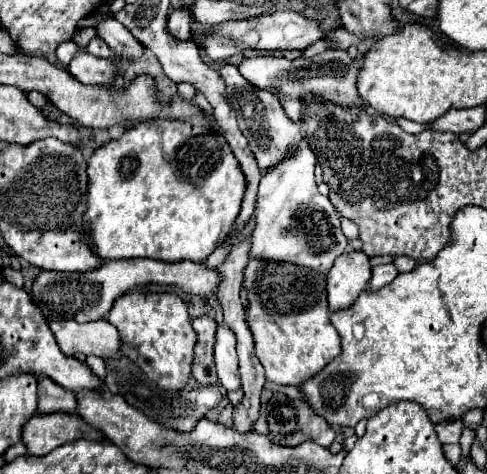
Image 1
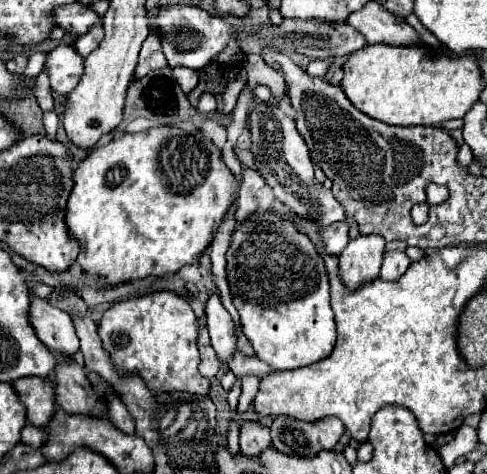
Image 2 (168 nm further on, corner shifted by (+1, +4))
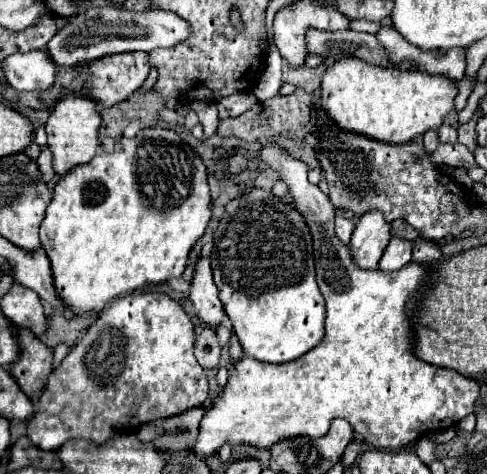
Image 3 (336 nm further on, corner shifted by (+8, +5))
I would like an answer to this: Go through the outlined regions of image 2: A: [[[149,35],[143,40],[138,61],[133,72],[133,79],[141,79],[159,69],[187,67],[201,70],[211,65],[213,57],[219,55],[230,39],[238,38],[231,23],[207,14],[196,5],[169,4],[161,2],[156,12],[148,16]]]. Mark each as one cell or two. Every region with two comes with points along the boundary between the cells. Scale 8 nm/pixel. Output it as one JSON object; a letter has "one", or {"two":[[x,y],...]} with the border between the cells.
{"A":{"two":[[150,31],[153,30],[158,35],[159,45],[169,66]]}}

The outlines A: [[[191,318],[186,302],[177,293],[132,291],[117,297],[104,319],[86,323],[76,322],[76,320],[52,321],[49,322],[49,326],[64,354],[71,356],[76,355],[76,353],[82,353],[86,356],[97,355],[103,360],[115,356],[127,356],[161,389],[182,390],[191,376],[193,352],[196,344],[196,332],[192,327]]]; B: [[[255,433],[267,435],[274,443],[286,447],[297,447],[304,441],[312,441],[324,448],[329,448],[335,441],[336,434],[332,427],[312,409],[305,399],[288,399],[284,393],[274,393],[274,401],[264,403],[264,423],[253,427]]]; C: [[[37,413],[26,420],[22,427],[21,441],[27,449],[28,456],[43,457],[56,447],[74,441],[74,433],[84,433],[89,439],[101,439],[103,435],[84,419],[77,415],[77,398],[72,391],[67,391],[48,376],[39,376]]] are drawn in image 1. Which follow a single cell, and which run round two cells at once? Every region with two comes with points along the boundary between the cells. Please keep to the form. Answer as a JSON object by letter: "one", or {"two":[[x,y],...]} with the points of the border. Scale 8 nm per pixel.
{"A":{"two":[[104,318],[117,331],[122,344],[121,349],[125,355]]},"B":"one","C":{"two":[[37,413],[56,411],[76,413]]}}

